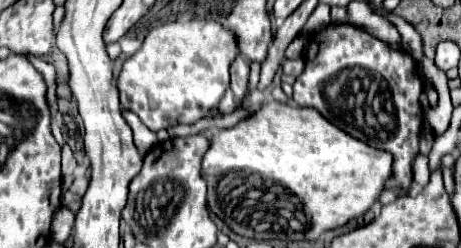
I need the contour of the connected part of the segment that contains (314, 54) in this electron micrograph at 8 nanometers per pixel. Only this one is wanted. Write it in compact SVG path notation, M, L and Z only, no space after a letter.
M327 25L325 31L319 31L307 47L305 71L293 85L293 101L299 107L317 109L333 125L367 143L369 147L389 151L393 155L393 179L397 181L397 189L409 191L413 187L413 161L419 153L419 139L423 129L423 111L419 105L421 91L423 81L419 79L417 63L409 53L393 51L385 43L353 25Z

